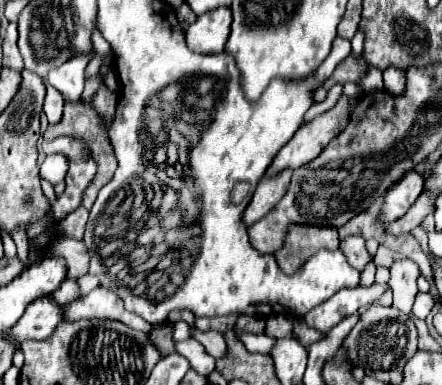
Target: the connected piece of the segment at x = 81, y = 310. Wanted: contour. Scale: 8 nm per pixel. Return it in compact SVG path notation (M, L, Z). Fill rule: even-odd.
M93 289L89 295L75 299L67 305L63 305L63 319L65 321L79 321L79 319L113 319L113 321L121 321L131 329L139 329L143 333L151 331L151 325L147 321L143 321L139 315L125 311L123 301L107 291L107 289Z

